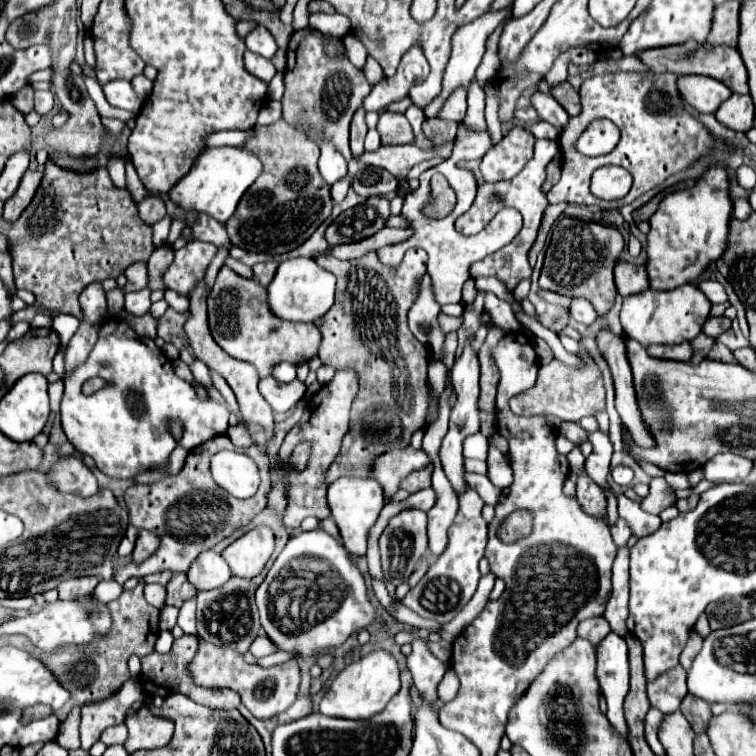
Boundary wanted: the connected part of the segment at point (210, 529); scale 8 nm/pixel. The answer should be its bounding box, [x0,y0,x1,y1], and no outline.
[113,435,271,585]

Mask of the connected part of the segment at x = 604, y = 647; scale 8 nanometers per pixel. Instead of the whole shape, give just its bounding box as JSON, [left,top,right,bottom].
[597,633,629,737]

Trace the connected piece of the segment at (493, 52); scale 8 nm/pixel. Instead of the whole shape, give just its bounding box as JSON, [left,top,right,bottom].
[476,15,512,89]

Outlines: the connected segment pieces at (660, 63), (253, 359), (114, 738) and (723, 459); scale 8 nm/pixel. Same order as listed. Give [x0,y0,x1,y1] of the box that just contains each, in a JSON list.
[[635,41,749,93],[207,265,321,377],[101,727,128,745],[701,453,753,483]]

